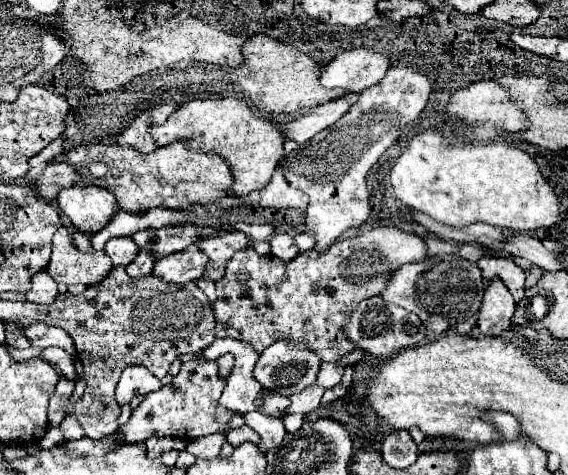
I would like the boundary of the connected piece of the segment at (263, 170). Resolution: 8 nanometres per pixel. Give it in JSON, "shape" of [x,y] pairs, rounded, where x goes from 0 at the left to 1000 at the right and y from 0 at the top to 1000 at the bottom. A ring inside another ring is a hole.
{"shape":[[[419,206],[324,215],[289,261],[268,265],[264,286],[278,312],[299,299],[324,299],[345,320],[391,328],[412,371],[408,392],[398,400],[401,413],[433,413],[444,400],[461,400],[500,324],[500,286],[493,282],[493,269],[472,253],[451,248],[451,236]]]}

